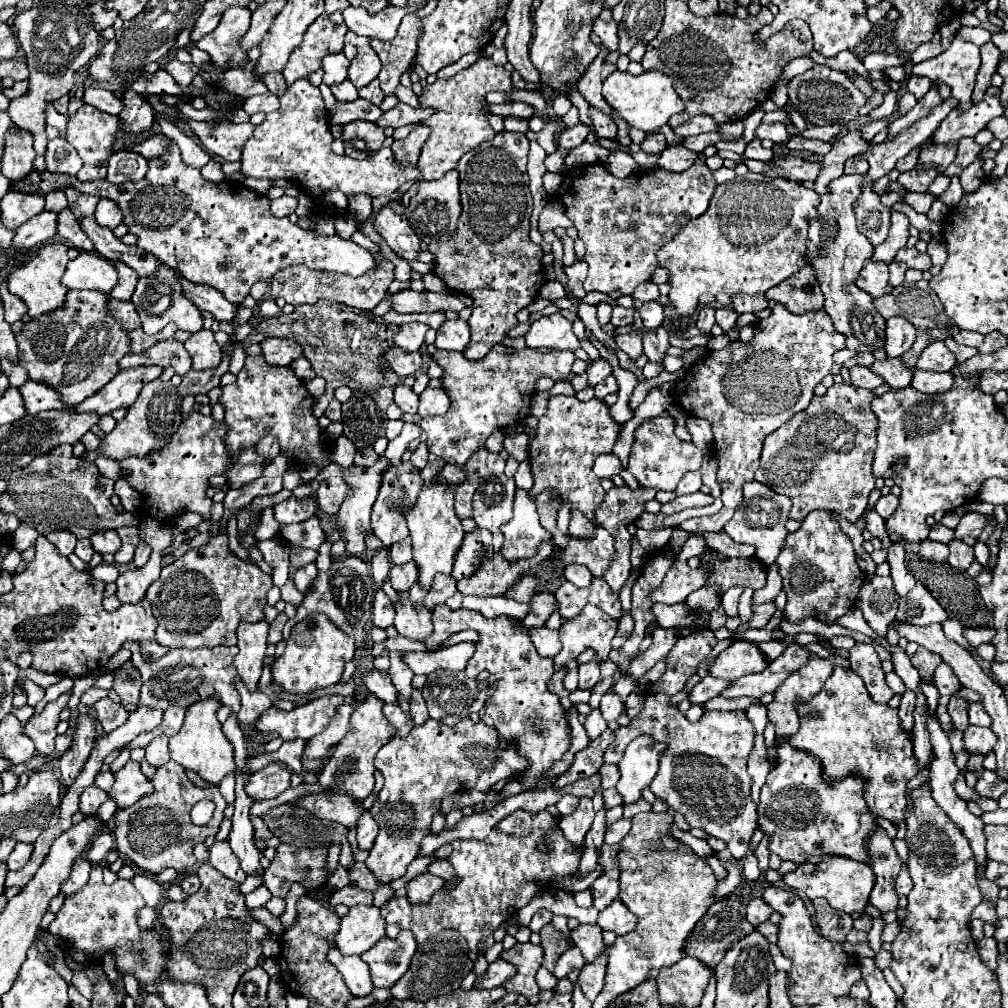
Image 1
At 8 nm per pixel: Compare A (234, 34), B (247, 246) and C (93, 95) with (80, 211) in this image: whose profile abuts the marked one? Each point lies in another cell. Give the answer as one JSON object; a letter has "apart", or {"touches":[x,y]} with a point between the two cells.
{"A":"apart","B":{"touches":[80,192]},"C":"apart"}

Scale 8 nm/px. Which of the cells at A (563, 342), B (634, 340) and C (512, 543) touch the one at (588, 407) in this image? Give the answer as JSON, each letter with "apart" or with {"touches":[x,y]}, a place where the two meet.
{"A":"apart","B":"apart","C":{"touches":[530,497]}}

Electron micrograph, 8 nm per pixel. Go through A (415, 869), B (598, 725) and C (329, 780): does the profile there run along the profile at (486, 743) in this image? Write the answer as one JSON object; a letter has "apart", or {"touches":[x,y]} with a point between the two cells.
{"A":{"touches":[405,871]},"B":"apart","C":{"touches":[377,752]}}

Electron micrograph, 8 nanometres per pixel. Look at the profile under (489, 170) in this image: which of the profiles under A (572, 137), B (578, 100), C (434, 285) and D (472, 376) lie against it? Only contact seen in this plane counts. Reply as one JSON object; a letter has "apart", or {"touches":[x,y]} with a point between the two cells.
{"A":"apart","B":"apart","C":{"touches":[442,281]},"D":{"touches":[483,356]}}

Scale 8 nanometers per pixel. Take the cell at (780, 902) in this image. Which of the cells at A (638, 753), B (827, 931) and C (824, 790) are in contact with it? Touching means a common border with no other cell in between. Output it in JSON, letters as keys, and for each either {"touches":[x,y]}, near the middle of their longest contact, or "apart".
{"A":"apart","B":{"touches":[831,941]},"C":"apart"}

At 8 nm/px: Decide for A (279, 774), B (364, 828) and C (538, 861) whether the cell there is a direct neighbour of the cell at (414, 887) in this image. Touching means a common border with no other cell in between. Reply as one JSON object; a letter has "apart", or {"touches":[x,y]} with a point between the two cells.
{"A":"apart","B":"apart","C":{"touches":[425,903]}}

